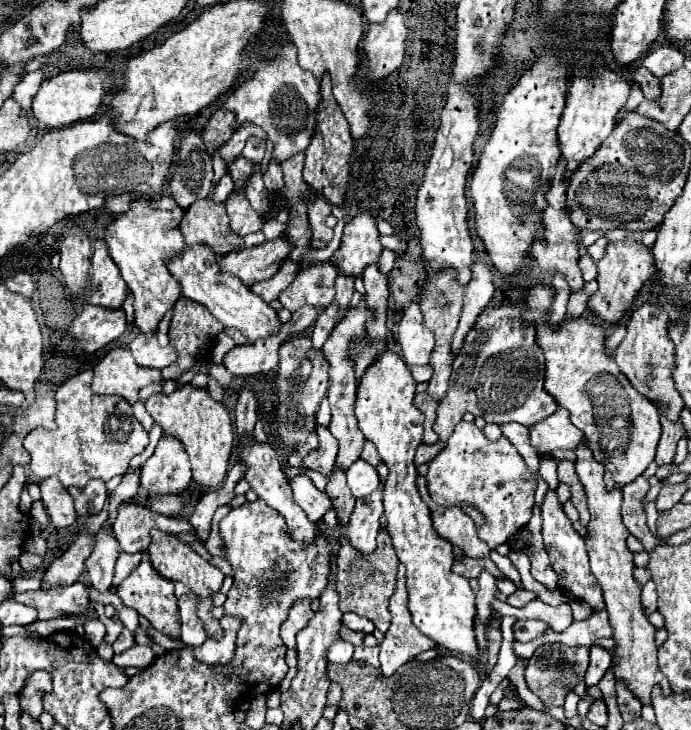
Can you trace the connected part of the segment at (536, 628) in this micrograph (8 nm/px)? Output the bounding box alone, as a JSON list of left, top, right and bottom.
[516,619,548,641]

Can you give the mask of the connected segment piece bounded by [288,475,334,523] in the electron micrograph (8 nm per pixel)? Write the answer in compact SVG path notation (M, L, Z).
M296 475L288 483L292 487L294 501L306 511L306 515L312 523L318 523L324 517L324 513L334 507L330 497L324 491L316 489L308 475Z

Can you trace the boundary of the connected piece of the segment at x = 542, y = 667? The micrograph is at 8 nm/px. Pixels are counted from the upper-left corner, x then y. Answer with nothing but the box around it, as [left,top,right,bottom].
[526,643,590,707]

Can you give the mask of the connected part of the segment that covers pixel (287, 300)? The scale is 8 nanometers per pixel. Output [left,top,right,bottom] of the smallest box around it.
[278,263,336,311]

